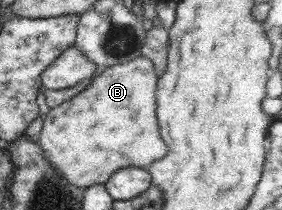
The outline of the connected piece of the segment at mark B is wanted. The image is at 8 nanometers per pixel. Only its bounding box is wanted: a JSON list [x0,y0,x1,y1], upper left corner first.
[37,55,168,188]

